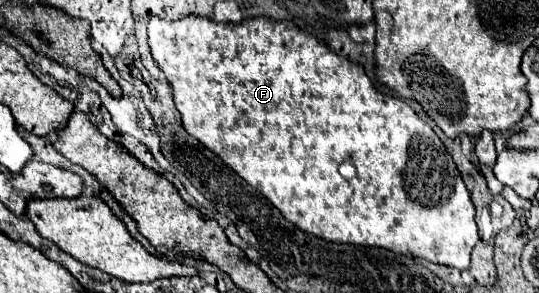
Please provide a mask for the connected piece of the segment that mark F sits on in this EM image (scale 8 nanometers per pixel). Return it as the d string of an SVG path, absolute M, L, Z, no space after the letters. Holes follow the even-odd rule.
M153 16L147 24L147 36L149 36L149 48L153 54L153 60L163 70L165 78L169 80L169 84L173 88L175 106L183 116L183 128L193 138L197 138L205 148L209 148L213 154L217 154L245 182L249 182L253 188L257 188L299 230L319 236L327 242L377 246L377 248L391 250L395 254L419 256L419 258L435 262L435 264L447 264L447 266L455 266L455 268L469 266L469 256L471 256L473 246L479 240L479 230L475 224L475 206L473 206L469 192L459 176L459 170L455 168L453 158L445 150L439 136L431 130L431 126L425 124L413 112L411 106L375 90L375 86L367 78L363 66L337 56L325 44L319 42L314 35L297 28L289 20L275 22L269 18L247 18L247 20L241 20L239 24L229 24L229 22L221 24L221 22L215 22L209 18L201 18L201 16L187 16L177 22L167 22L167 20ZM343 162L351 162L357 168L357 176L353 176L351 180L345 180L339 174L339 164L343 164Z

